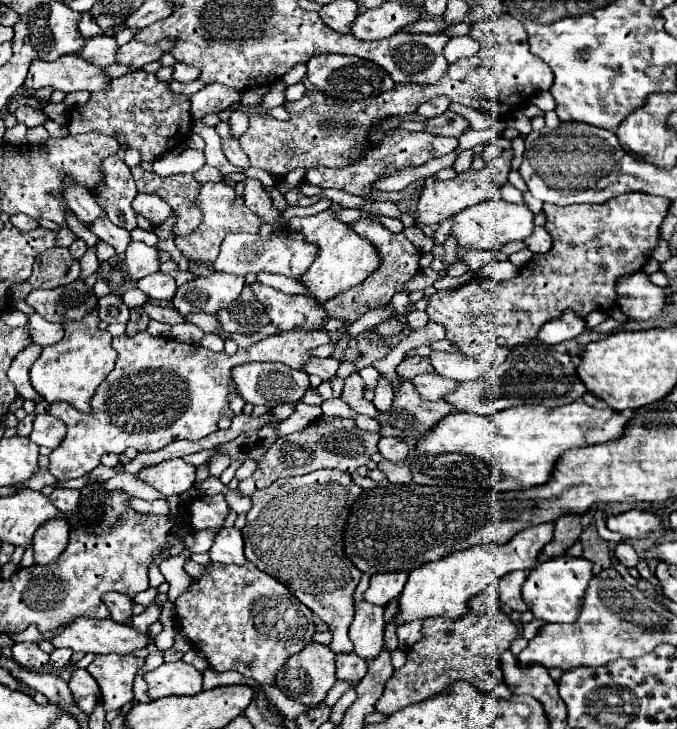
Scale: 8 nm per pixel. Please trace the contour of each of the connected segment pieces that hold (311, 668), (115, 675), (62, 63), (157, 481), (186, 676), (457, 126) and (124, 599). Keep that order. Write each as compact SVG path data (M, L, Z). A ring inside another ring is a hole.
M311 643L301 653L291 655L275 677L275 685L281 689L281 693L303 705L321 703L327 691L333 687L333 683L335 683L335 653L331 653L331 649L321 643Z
M97 655L87 671L95 677L103 693L105 711L121 709L133 701L133 679L141 667L141 659L135 655Z
M67 55L59 57L57 61L39 61L35 59L31 63L25 89L41 89L41 87L53 87L65 93L71 91L103 91L107 89L111 77L101 67L91 65L89 61L83 61L79 55Z
M169 459L159 465L143 467L137 477L163 495L181 495L195 483L197 467L185 463L183 459Z
M185 661L163 663L161 667L145 673L149 685L147 695L151 699L161 699L169 695L197 695L203 691L203 675Z
M445 111L443 115L425 121L425 125L427 125L425 131L435 135L447 135L447 137L461 137L469 129L469 121L453 111Z
M111 591L111 593L105 593L101 601L107 605L111 617L113 617L115 621L119 621L119 623L127 623L129 617L133 615L133 613L131 613L133 603L131 603L131 599L129 599L127 595L123 595L123 593L113 593L113 591Z

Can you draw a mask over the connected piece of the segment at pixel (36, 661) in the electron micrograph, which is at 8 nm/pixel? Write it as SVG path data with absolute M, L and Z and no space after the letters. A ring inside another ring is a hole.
M15 643L13 657L21 667L29 671L39 671L49 663L49 655L43 653L37 643Z

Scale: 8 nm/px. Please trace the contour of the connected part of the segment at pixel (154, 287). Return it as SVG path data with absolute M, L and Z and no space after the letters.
M153 273L153 275L147 275L143 279L137 281L137 287L149 295L149 299L153 301L165 301L165 299L173 299L175 291L177 291L177 285L175 285L175 279L171 275L165 275L165 273Z

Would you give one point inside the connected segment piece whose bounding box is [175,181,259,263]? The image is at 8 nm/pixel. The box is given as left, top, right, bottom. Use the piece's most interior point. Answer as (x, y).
(223, 212)

